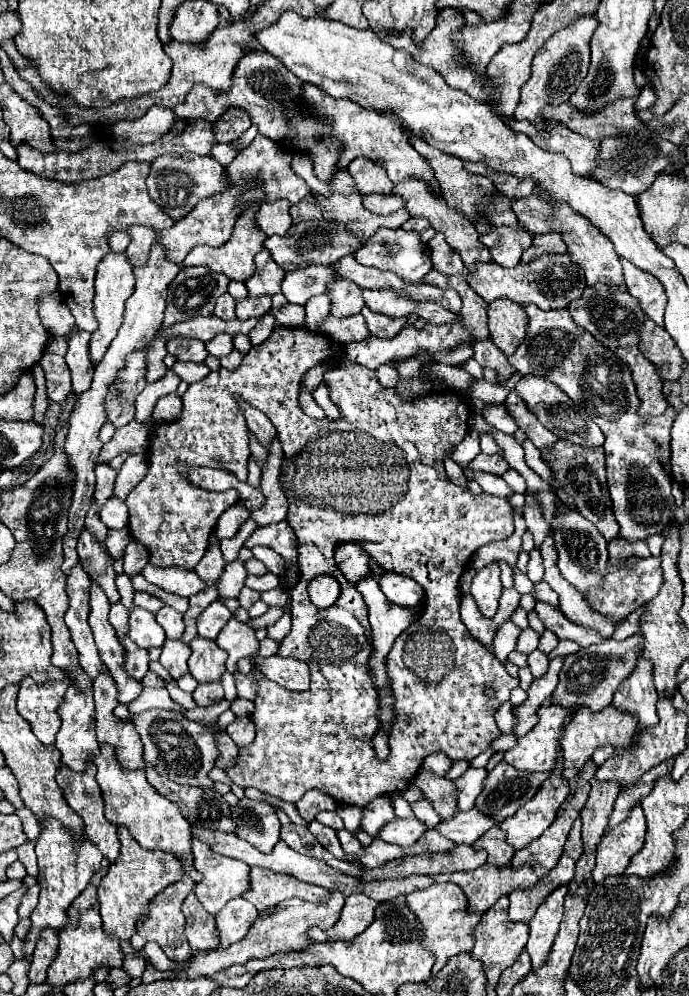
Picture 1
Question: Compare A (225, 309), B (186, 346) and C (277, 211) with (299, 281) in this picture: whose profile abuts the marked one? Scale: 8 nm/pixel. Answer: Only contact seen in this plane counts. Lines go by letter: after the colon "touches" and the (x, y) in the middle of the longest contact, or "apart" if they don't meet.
A: apart
B: apart
C: apart

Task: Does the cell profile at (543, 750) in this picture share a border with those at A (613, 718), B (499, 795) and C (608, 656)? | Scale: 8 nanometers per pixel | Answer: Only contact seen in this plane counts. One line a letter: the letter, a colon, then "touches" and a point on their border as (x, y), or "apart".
A: touches (560, 737)
B: touches (524, 771)
C: touches (559, 705)

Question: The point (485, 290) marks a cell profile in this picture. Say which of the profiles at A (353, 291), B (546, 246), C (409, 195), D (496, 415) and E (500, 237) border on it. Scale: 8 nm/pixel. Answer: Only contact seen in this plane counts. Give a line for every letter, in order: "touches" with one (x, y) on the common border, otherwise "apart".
A: apart
B: touches (542, 255)
C: touches (477, 265)
D: apart
E: touches (503, 266)

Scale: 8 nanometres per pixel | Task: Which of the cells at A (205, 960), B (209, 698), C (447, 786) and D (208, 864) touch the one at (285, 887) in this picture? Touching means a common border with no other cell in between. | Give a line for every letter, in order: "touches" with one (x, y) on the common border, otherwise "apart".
A: touches (298, 899)
B: apart
C: apart
D: touches (249, 882)

